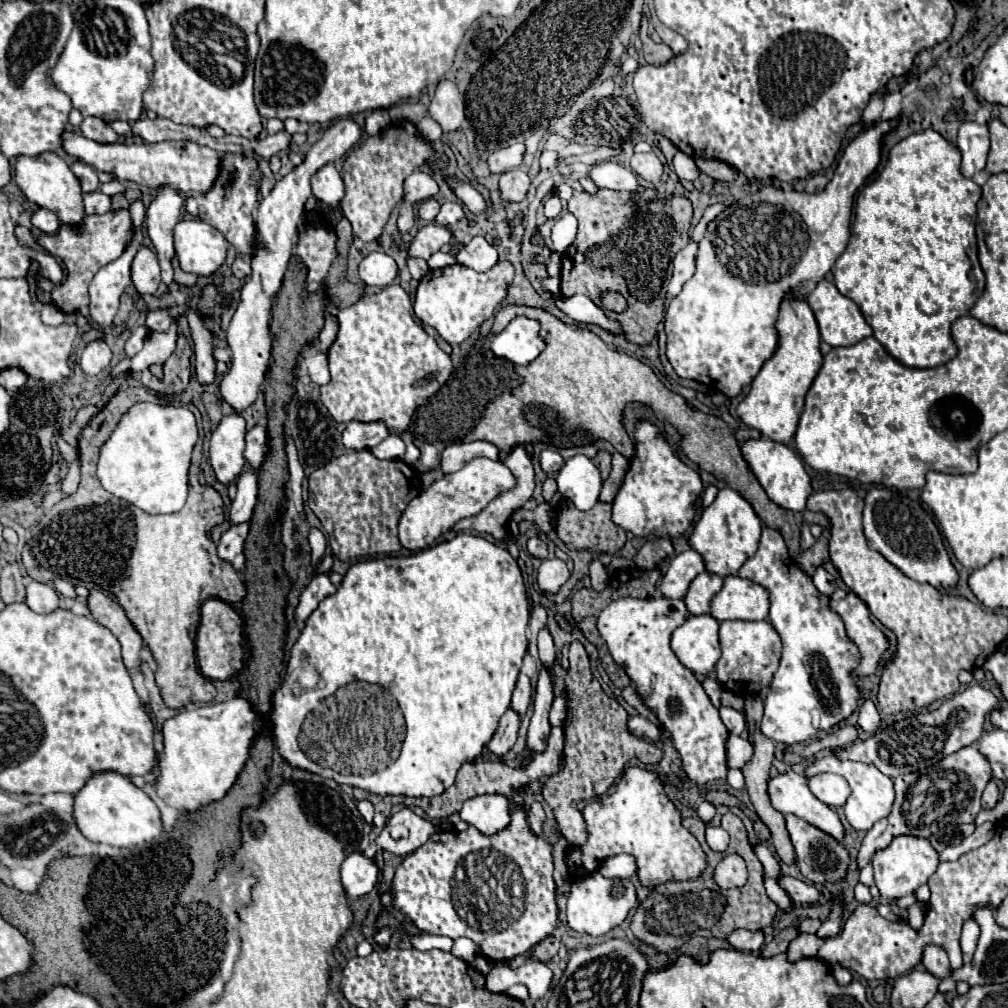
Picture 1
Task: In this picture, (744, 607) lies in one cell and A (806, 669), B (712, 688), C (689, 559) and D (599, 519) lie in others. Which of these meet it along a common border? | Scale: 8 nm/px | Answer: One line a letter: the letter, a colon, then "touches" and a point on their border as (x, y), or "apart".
A: touches (761, 585)
B: apart
C: apart
D: apart

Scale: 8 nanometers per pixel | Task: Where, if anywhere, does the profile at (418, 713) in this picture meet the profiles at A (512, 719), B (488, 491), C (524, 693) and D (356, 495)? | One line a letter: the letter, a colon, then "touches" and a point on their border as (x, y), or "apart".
A: touches (497, 727)
B: touches (423, 549)
C: touches (514, 689)
D: touches (374, 556)

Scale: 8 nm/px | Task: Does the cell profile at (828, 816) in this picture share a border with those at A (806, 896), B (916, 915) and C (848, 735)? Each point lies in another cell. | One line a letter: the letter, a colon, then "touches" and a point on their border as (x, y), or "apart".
A: apart
B: apart
C: apart

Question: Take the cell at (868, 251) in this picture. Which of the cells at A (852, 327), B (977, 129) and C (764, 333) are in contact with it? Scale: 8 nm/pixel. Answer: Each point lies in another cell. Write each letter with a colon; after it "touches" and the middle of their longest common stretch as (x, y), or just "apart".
A: touches (856, 304)
B: touches (960, 163)
C: touches (850, 223)

